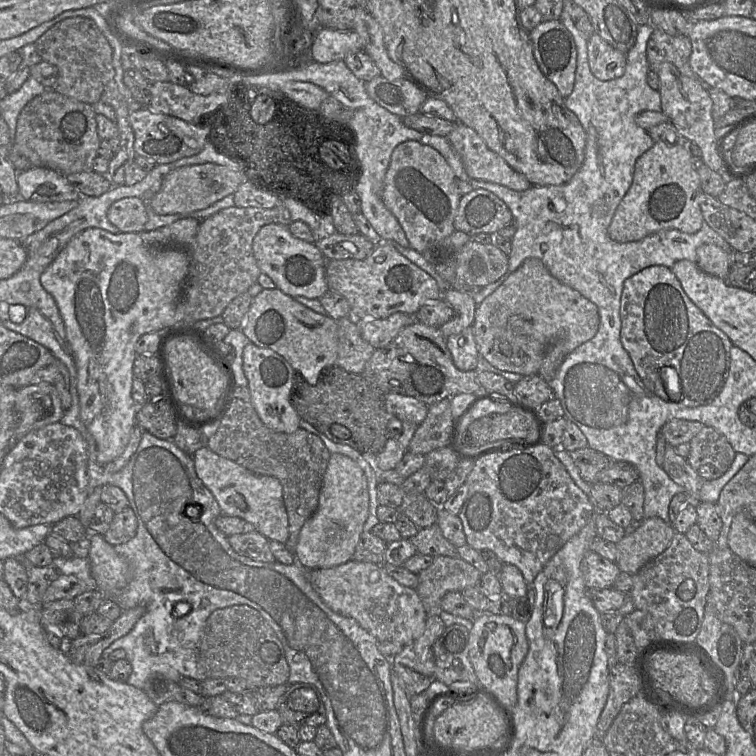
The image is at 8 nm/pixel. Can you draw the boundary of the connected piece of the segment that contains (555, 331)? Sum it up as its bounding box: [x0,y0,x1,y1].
[472,258,599,376]

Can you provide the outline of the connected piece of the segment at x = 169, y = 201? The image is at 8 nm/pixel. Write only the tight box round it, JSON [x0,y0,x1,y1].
[150,163,248,215]

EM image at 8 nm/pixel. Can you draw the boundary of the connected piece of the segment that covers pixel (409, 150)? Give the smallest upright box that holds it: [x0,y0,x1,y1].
[382,140,461,253]

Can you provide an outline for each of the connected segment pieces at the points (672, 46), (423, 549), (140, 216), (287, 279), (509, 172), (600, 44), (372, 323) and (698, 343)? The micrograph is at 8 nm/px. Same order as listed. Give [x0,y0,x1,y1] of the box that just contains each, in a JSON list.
[[647,29,697,78],[408,523,458,557],[107,197,148,232],[253,224,328,299],[446,123,532,191],[587,33,626,81],[357,312,417,348],[620,266,733,407]]

